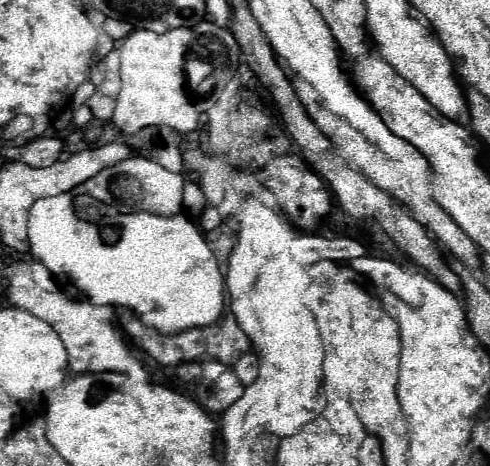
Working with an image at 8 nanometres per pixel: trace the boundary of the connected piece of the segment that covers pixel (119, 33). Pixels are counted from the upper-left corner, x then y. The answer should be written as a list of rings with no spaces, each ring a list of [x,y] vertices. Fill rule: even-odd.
[[[105,19],[103,29],[105,29],[113,39],[123,39],[123,37],[127,37],[127,35],[133,31],[133,27],[131,27],[129,23],[117,21],[117,19]]]

